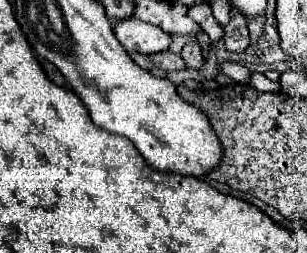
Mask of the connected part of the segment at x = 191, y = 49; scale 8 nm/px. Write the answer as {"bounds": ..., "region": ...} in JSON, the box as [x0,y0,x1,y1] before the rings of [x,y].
{"bounds":[181,42,205,70],"region":[[[199,42],[187,44],[187,46],[181,50],[181,58],[185,60],[187,68],[199,70],[199,68],[205,64],[205,60],[203,60],[203,56],[201,56],[201,46],[199,46]]]}

